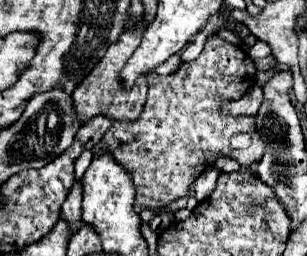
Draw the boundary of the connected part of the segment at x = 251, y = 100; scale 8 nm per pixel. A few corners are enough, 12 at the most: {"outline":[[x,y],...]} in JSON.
{"outline":[[255,85],[239,101],[223,105],[225,115],[257,115],[263,89]]}

